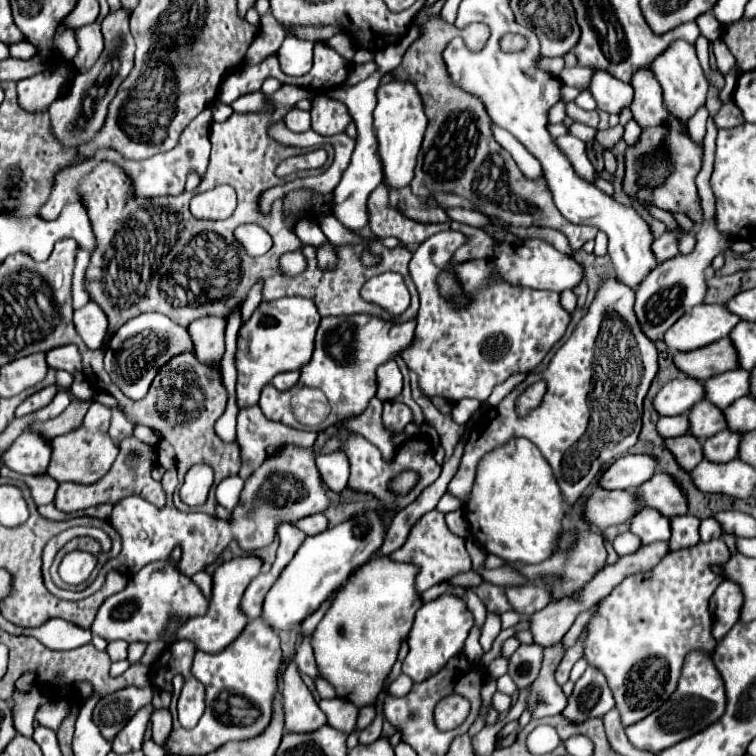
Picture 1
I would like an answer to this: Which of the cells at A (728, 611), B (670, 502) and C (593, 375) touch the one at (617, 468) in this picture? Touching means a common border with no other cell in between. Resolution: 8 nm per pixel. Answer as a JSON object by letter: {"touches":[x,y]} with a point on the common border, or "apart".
{"A":"apart","B":{"touches":[647,480]},"C":{"touches":[610,463]}}

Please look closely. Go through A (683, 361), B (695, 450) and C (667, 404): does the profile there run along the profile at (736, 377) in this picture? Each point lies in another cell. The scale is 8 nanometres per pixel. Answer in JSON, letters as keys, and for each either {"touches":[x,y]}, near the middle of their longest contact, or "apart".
{"A":{"touches":[722,373]},"B":"apart","C":{"touches":[705,389]}}

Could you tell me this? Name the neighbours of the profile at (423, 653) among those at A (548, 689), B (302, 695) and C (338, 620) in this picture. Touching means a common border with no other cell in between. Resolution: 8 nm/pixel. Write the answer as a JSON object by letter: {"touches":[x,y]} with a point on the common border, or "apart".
{"A":"apart","B":"apart","C":{"touches":[413,621]}}

